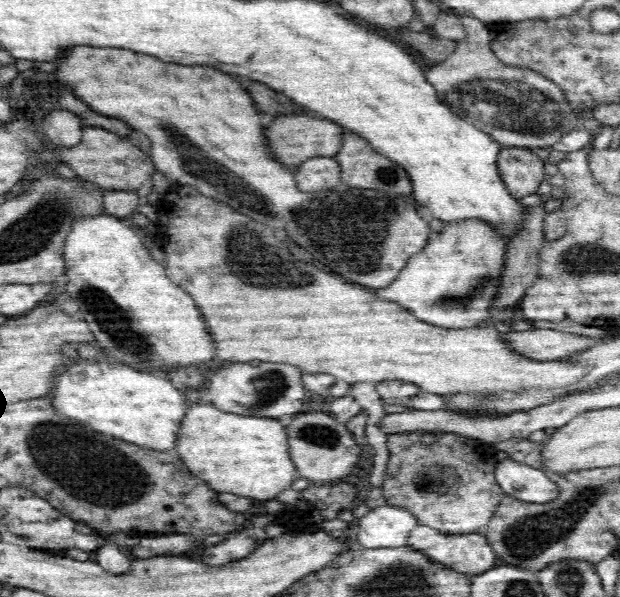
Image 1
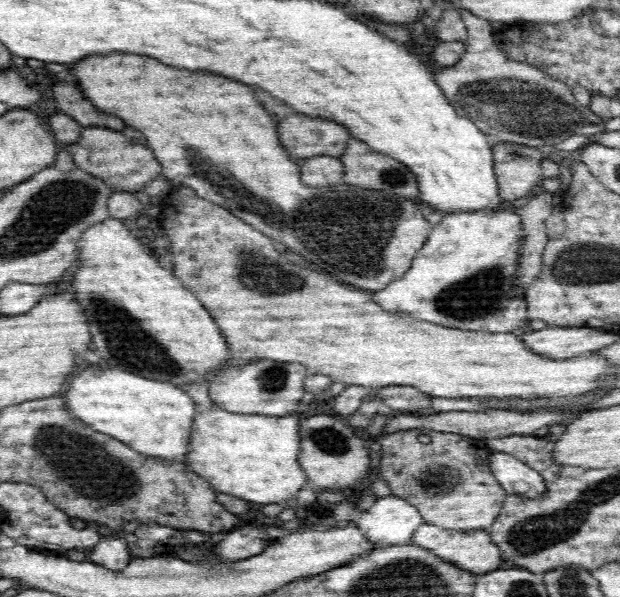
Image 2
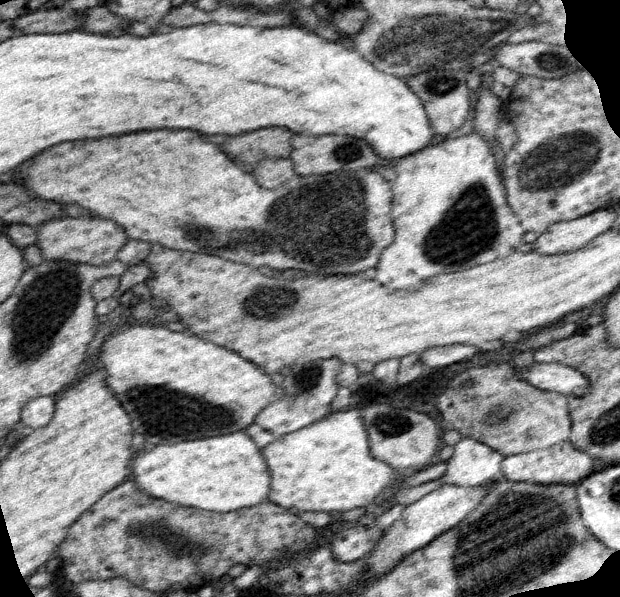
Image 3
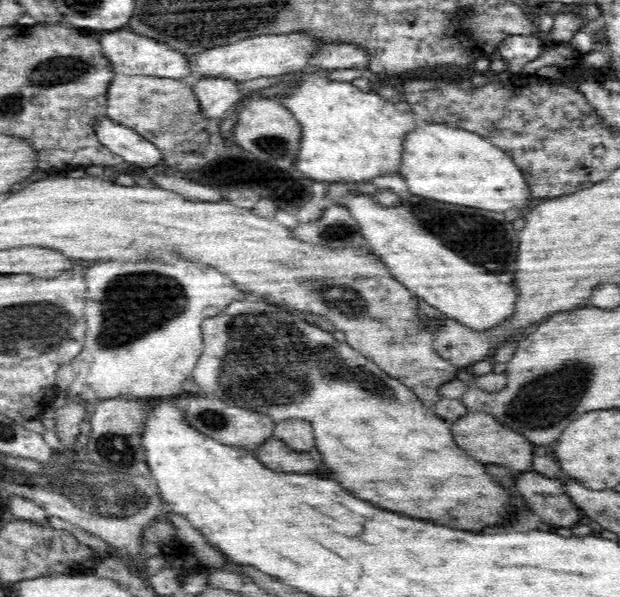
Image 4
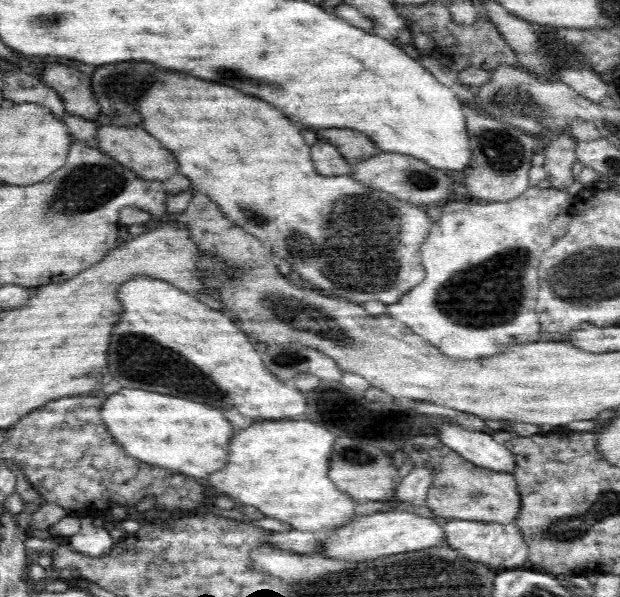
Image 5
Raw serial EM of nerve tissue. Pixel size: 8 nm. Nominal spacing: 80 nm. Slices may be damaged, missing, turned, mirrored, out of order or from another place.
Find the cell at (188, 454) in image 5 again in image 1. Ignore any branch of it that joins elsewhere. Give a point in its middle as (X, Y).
(113, 399)

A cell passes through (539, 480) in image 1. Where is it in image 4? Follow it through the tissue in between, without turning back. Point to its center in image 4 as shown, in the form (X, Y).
(133, 149)

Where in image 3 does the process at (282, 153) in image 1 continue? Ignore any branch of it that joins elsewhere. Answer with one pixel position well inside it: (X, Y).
(250, 148)

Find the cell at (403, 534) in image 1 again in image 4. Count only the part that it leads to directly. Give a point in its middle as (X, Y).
(216, 95)

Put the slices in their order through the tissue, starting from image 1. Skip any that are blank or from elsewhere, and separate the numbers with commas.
1, 2, 3, 4, 5

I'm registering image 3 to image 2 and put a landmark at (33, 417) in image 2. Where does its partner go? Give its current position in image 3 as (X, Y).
(100, 515)

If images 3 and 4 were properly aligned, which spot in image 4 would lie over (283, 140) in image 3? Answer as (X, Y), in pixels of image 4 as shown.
(276, 455)

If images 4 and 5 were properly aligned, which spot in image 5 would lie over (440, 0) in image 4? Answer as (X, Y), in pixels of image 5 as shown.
(176, 595)

